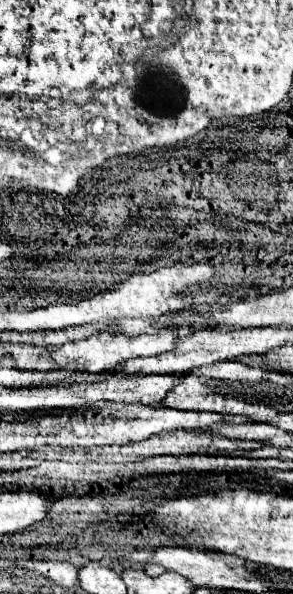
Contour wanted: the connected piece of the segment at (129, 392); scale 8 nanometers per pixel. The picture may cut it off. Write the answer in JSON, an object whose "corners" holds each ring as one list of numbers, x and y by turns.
{"corners":[[132,375,126,379,110,379,108,387,112,387,112,391,108,393,108,399,156,405,174,387,174,383,176,383,174,375]]}

